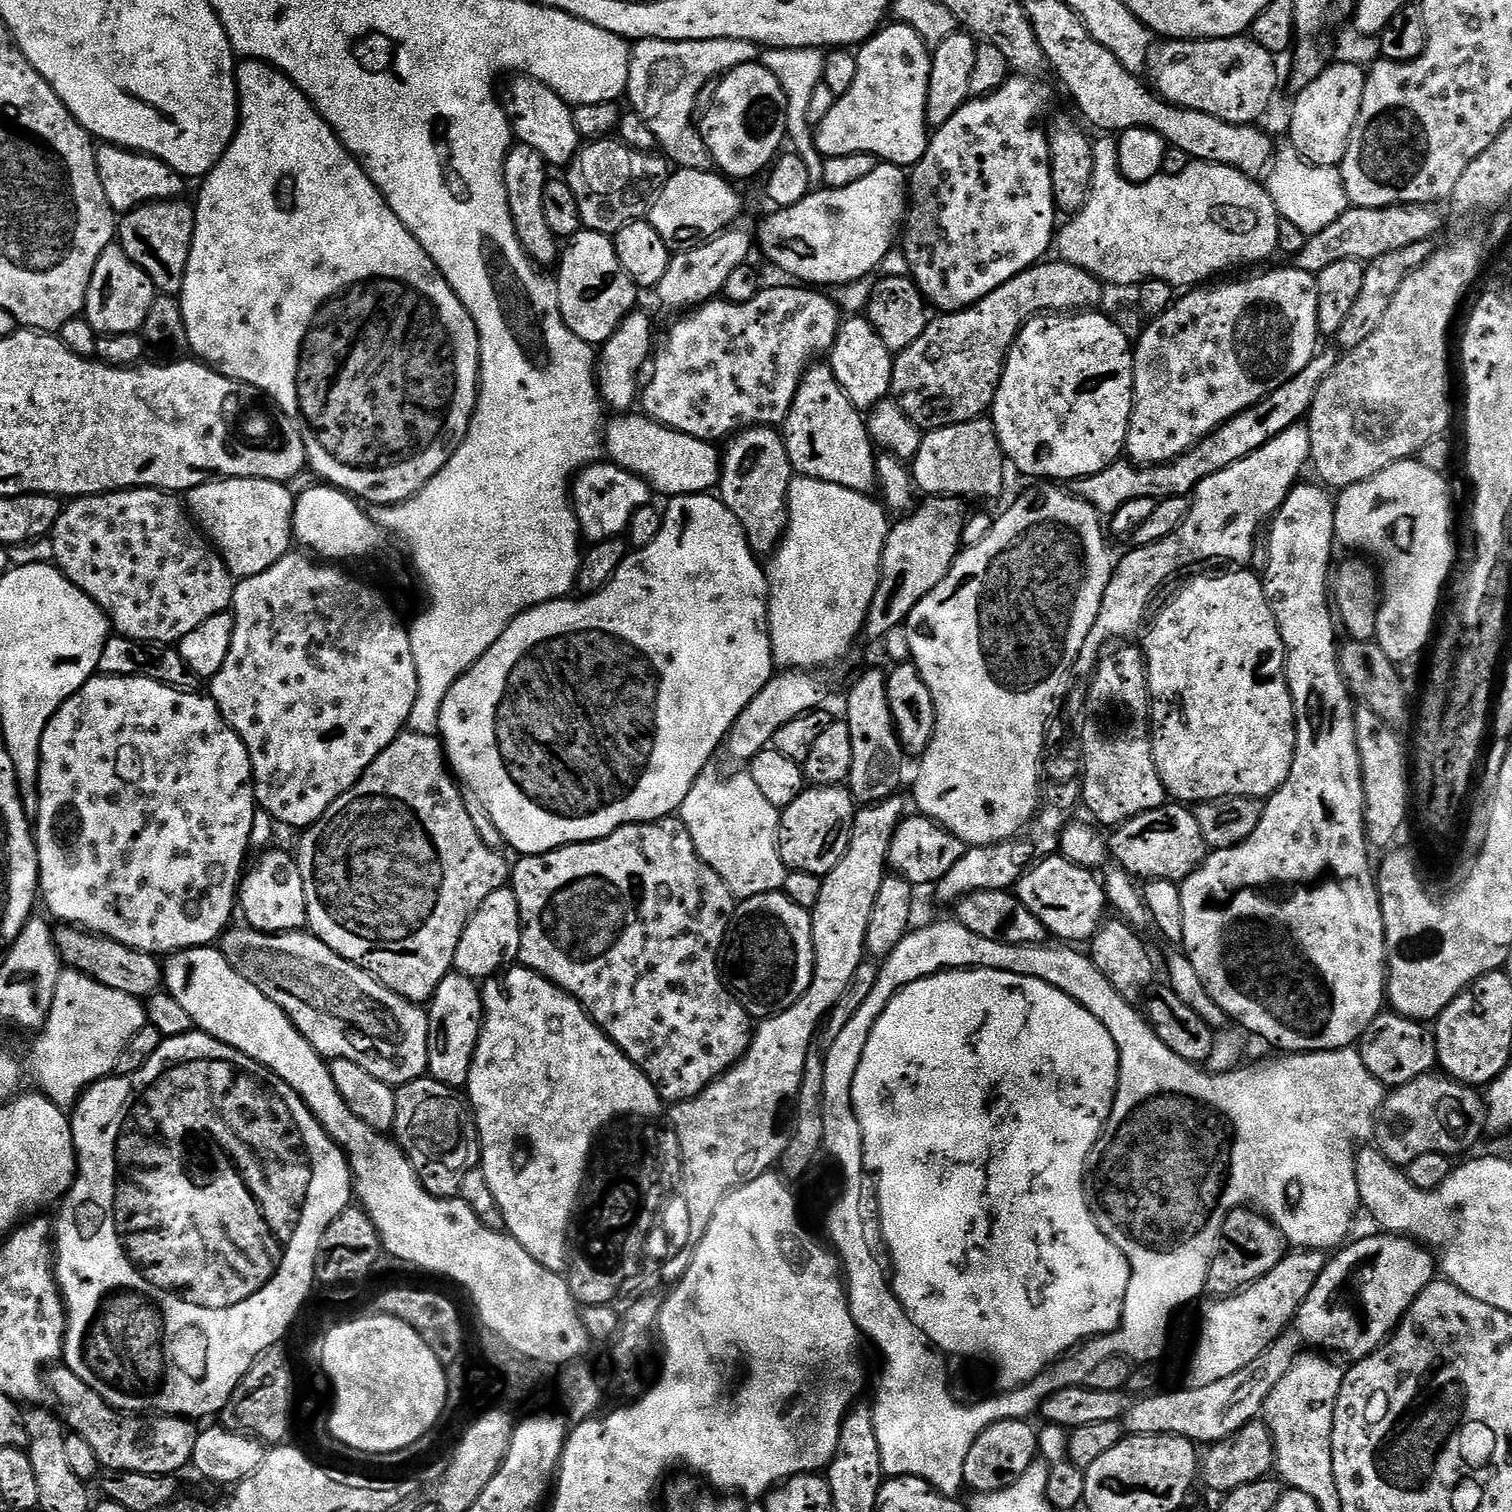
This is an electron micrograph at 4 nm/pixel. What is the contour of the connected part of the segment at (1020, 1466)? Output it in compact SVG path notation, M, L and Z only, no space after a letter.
M1003 1420L990 1425L977 1438L974 1446L970 1446L970 1454L966 1454L964 1483L969 1489L973 1488L973 1493L987 1494L989 1492L997 1492L998 1490L1006 1490L1011 1484L1018 1482L1018 1478L1022 1474L1026 1474L1026 1470L1038 1456L1038 1432L1035 1432L1030 1425L1031 1423L1028 1420Z

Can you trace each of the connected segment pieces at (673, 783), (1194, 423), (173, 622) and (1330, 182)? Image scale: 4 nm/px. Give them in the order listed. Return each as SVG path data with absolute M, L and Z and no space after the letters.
M712 494L674 496L667 501L667 504L668 509L665 507L662 512L664 521L662 522L662 530L658 530L658 538L654 538L654 542L650 542L650 546L629 551L628 556L613 574L611 582L605 584L602 591L580 598L584 600L572 600L573 598L551 600L518 614L518 618L514 618L510 622L510 626L506 626L502 638L498 638L498 642L494 642L494 646L490 646L490 650L486 650L486 654L482 654L482 658L478 658L478 662L474 662L470 671L457 678L454 686L450 688L450 694L442 702L438 736L443 743L444 754L455 779L467 791L472 792L474 798L478 798L478 802L482 802L482 806L486 806L486 814L490 814L494 826L498 826L505 845L509 849L513 848L520 856L537 856L543 852L553 852L555 848L562 848L565 844L586 844L590 840L601 840L627 824L648 824L651 820L663 820L679 813L686 794L690 794L690 786L694 786L694 782L704 773L705 768L713 763L712 755L715 754L716 747L719 744L721 747L725 743L728 733L731 732L734 722L742 714L742 710L746 710L746 706L750 706L753 698L767 686L768 681L774 675L772 639L768 633L768 578L761 561L749 546L738 518L734 518L734 514L730 514L728 507Z
M1289 266L1289 268L1276 268L1273 272L1264 272L1261 276L1252 276L1249 280L1236 280L1233 284L1222 285L1221 288L1208 287L1212 286L1185 291L1181 295L1184 297L1181 300L1179 297L1172 307L1165 310L1161 316L1155 317L1145 327L1142 338L1135 341L1132 358L1132 417L1128 423L1128 437L1124 447L1127 459L1137 466L1168 464L1171 460L1177 460L1182 454L1189 452L1198 441L1203 440L1216 428L1222 427L1239 412L1245 412L1252 404L1257 404L1259 400L1278 390L1278 386L1290 382L1290 378L1294 378L1298 370L1306 370L1312 357L1317 355L1316 340L1318 341L1320 336L1320 327L1318 326L1318 290L1313 273Z
M125 488L123 492L82 496L61 511L50 533L55 567L108 615L109 625L119 635L131 640L175 645L190 630L198 630L206 618L214 618L214 614L232 607L232 573L190 519L185 505L176 500L179 499L175 495L158 488Z
M1290 142L1275 149L1267 176L1266 187L1281 220L1294 222L1308 237L1318 234L1318 230L1326 230L1330 222L1335 222L1350 207L1339 167L1315 168L1309 160L1303 160Z

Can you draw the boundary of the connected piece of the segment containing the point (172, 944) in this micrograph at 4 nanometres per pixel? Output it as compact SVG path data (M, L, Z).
M97 674L88 680L82 687L74 693L68 701L50 718L46 730L42 734L42 746L40 747L40 801L38 802L38 814L34 817L34 835L36 838L36 853L40 863L40 886L39 895L42 897L42 904L48 907L47 915L53 921L63 922L68 926L75 926L84 929L86 932L94 932L98 936L105 936L114 942L122 942L139 952L151 952L153 954L171 954L174 952L184 952L188 948L207 948L215 945L223 937L226 929L233 923L232 911L235 913L238 908L238 889L245 871L244 855L250 852L252 843L252 827L254 818L258 811L256 802L256 787L252 784L252 763L250 754L238 738L238 734L224 720L224 716L218 710L218 706L207 695L200 692L179 692L176 688L171 688L168 684L163 684L150 678L126 678L125 676L105 676Z

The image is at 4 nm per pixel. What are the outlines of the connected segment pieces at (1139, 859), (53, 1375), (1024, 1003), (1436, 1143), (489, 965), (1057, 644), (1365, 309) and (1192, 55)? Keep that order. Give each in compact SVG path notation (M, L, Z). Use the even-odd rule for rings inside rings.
M1180 802L1165 803L1162 808L1138 814L1126 822L1117 824L1107 837L1106 843L1111 859L1129 876L1144 882L1152 880L1182 882L1187 876L1194 874L1194 870L1198 870L1198 866L1210 851L1208 843L1202 838L1202 830L1198 827L1195 811Z
M52 1366L46 1372L46 1384L60 1403L59 1411L67 1427L81 1436L94 1450L97 1461L105 1469L126 1470L134 1474L176 1476L191 1465L197 1425L183 1416L159 1414L125 1414L110 1407L101 1396L70 1369Z
M975 968L945 970L940 974L933 974L930 978L916 980L913 984L908 984L903 988L880 1012L880 1017L870 1034L870 1038L864 1041L864 1050L860 1055L858 1064L858 1074L854 1074L852 1101L858 1118L858 1126L862 1130L865 1169L869 1173L876 1172L874 1192L876 1188L877 1194L880 1195L878 1227L884 1241L888 1244L888 1256L890 1261L892 1260L892 1268L890 1264L892 1291L899 1298L901 1306L908 1311L908 1317L912 1319L914 1326L918 1326L918 1330L923 1332L932 1332L932 1340L940 1340L940 1344L944 1344L945 1350L976 1352L976 1356L988 1356L988 1360L992 1360L992 1364L996 1364L996 1368L1000 1368L1000 1376L996 1376L996 1380L1000 1380L1000 1384L1004 1384L1004 1392L1020 1388L1026 1382L1033 1380L1038 1374L1042 1374L1042 1370L1046 1370L1085 1340L1115 1332L1120 1327L1120 1321L1124 1319L1126 1290L1130 1286L1132 1268L1128 1264L1128 1259L1122 1254L1122 1250L1118 1250L1118 1246L1114 1246L1114 1242L1110 1242L1110 1238L1106 1238L1106 1234L1102 1234L1098 1222L1094 1222L1092 1211L1088 1205L1088 1197L1084 1195L1084 1168L1088 1165L1088 1155L1094 1150L1094 1146L1112 1113L1119 1077L1120 1051L1118 1046L1114 1042L1114 1038L1110 1038L1110 1030L1106 1030L1106 1026L1102 1026L1102 1022L1098 1018L1094 1018L1094 1014L1090 1014L1090 1010L1086 1010L1086 1006L1082 1006L1074 998L1070 998L1070 994L1050 986L1045 980L1022 974L1010 974L1006 970L990 970L989 968L979 969L979 972ZM975 976L981 976L984 979L984 985L980 988L980 1000L976 1000Z
M1447 1074L1420 1076L1414 1082L1393 1088L1384 1097L1376 1114L1374 1146L1397 1166L1407 1166L1422 1154L1441 1152L1456 1158L1459 1152L1472 1148L1485 1135L1485 1101L1475 1087L1461 1084Z
M510 886L494 890L494 894L490 894L490 898L482 902L482 906L478 906L466 930L462 930L462 938L458 938L458 950L454 954L455 971L477 982L487 981L505 967L504 959L507 956L512 962L519 961L521 942L520 907L514 890Z
M1048 486L1052 488L1028 488L1004 513L993 519L992 529L982 542L977 545L965 547L957 556L952 564L952 569L946 574L946 578L942 578L942 582L938 582L938 586L934 586L934 590L930 590L930 594L926 594L926 598L922 598L922 602L918 602L918 606L914 606L914 610L908 615L906 621L906 629L908 628L908 652L911 663L915 664L916 669L922 674L922 678L926 682L926 686L930 686L930 694L936 703L936 729L934 730L934 738L930 738L930 746L924 752L924 755L919 757L920 773L916 776L916 785L913 786L912 792L916 795L916 804L921 813L927 816L929 820L935 820L940 827L945 828L950 834L954 834L963 842L965 846L975 846L981 848L987 844L1000 844L1004 840L1015 838L1020 832L1023 832L1029 824L1036 818L1036 813L1042 803L1042 769L1044 767L1044 735L1048 733L1048 721L1052 719L1056 708L1056 695L1060 692L1060 687L1069 679L1074 662L1078 658L1078 654L1082 650L1082 642L1086 642L1086 634L1090 634L1090 630L1094 626L1094 622L1098 618L1098 610L1102 606L1102 598L1106 594L1106 586L1110 586L1110 578L1114 571L1114 556L1108 553L1108 544L1104 541L1104 532L1106 536L1106 528L1102 523L1100 513L1094 510L1094 506L1087 504L1081 496L1073 494L1071 491L1063 492L1063 487Z
M1423 240L1414 242L1414 246L1402 246L1402 250L1390 250L1390 254L1382 254L1382 258L1377 260L1367 261L1362 278L1362 290L1358 293L1346 322L1342 322L1342 330L1335 336L1335 343L1340 343L1341 349L1344 350L1362 346L1362 342L1366 342L1366 338L1370 338L1370 334L1378 330L1382 318L1386 315L1386 309L1390 306L1390 302L1394 302L1394 294L1398 294L1398 286L1402 286L1402 282L1413 268L1425 264L1431 258L1433 251L1433 241Z
M1247 35L1217 40L1168 40L1153 43L1146 76L1156 95L1177 108L1193 108L1231 124L1255 125L1259 121L1256 119L1271 106L1276 87L1282 84L1282 76L1276 73L1276 60L1273 53L1262 50Z

